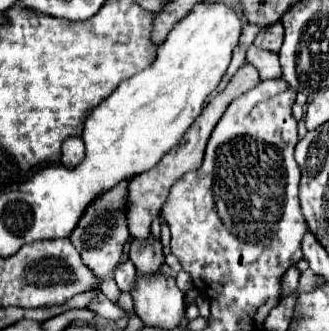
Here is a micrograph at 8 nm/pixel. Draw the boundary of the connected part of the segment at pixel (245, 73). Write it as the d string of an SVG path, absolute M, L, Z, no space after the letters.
M245 62L235 74L233 78L229 80L227 88L223 92L219 92L217 96L213 96L201 110L201 114L195 118L195 122L191 124L191 128L185 132L185 136L179 140L179 144L175 148L171 148L155 168L147 170L145 174L137 174L129 180L129 230L131 230L131 236L137 238L137 240L147 240L149 238L149 226L151 222L155 220L155 216L161 214L161 208L167 200L167 194L169 194L169 188L173 186L173 182L177 178L181 178L183 174L191 172L191 170L197 170L203 162L203 152L205 152L205 146L207 146L207 140L215 128L215 124L219 122L219 118L223 116L223 112L227 110L227 106L231 104L231 100L235 100L237 96L241 96L243 92L255 88L259 84L259 74L257 74L257 68L249 62Z

